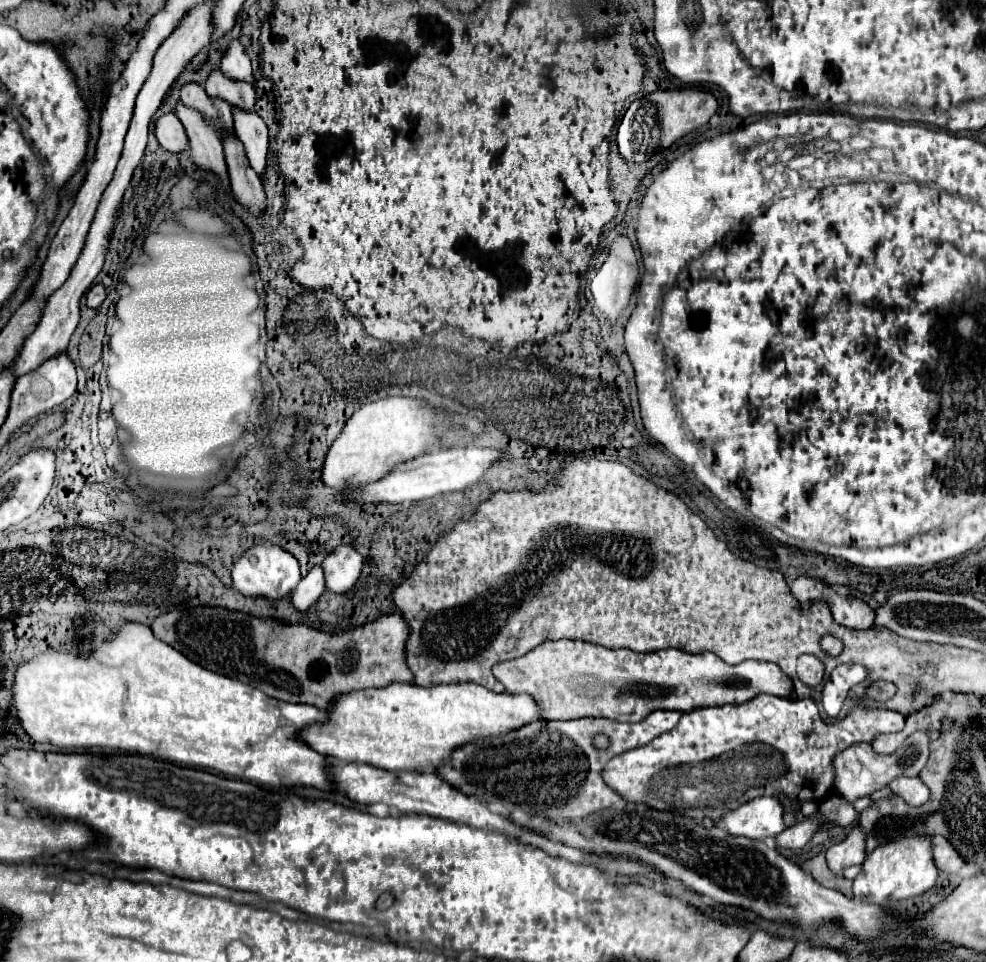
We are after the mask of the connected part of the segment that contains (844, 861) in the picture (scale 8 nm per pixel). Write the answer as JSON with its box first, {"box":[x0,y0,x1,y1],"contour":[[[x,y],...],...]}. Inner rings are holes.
{"box":[826,825,864,873],"contour":[[[854,825],[848,833],[848,837],[842,843],[832,845],[826,851],[826,861],[832,873],[842,873],[846,867],[860,865],[864,861],[864,833],[860,833],[860,827]]]}

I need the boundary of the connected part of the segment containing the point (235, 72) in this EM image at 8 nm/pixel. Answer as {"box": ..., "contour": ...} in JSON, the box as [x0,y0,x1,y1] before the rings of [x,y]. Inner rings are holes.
{"box":[220,41,256,89],"contour":[[[234,41],[228,47],[228,51],[222,59],[220,71],[232,81],[250,83],[256,89],[256,81],[254,81],[254,75],[252,75],[252,69],[250,69],[250,59],[248,59],[248,55],[244,53],[244,47],[238,41]]]}

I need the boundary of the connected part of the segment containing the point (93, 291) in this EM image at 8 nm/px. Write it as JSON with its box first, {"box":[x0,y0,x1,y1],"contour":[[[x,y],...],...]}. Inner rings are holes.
{"box":[86,283,108,309],"contour":[[[102,283],[92,285],[92,287],[90,287],[90,291],[86,293],[86,305],[96,309],[96,307],[100,307],[100,305],[102,305],[102,301],[106,299],[106,295],[108,295],[108,291],[106,291],[106,287],[104,287]]]}

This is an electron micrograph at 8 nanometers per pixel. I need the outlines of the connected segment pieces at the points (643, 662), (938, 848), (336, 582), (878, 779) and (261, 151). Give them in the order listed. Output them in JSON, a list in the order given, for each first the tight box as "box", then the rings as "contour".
[{"box":[492,639,797,723],"contour":[[[572,639],[544,641],[518,659],[498,663],[492,671],[508,693],[532,695],[544,719],[578,719],[590,715],[620,723],[638,723],[656,709],[684,713],[692,707],[744,703],[764,693],[784,699],[797,698],[790,677],[775,663],[749,660],[731,666],[710,652],[692,655],[678,649],[664,649],[636,653]]]},{"box":[932,837,964,873],"contour":[[[932,837],[932,855],[934,855],[934,863],[940,871],[958,873],[964,865],[964,861],[960,861],[960,857],[956,857],[956,851],[952,849],[952,845],[948,845],[948,841],[944,841],[944,837]]]},{"box":[322,545,364,593],"contour":[[[348,545],[336,547],[322,563],[326,591],[330,593],[348,593],[360,579],[364,557]]]},{"box":[834,733,938,805],"contour":[[[914,733],[910,735],[904,745],[890,753],[890,755],[880,755],[872,749],[872,745],[868,743],[860,743],[860,745],[852,745],[852,749],[846,749],[846,753],[840,753],[834,761],[836,765],[836,783],[834,783],[834,793],[838,797],[844,797],[850,805],[854,805],[856,799],[862,797],[870,797],[872,793],[886,789],[890,785],[892,779],[896,779],[898,775],[908,775],[908,777],[918,777],[920,771],[924,769],[926,761],[928,761],[928,741],[936,739],[938,733],[926,735],[926,733]]]},{"box":[232,109,270,179],"contour":[[[232,109],[232,113],[234,113],[234,131],[244,145],[250,167],[258,173],[260,179],[264,179],[264,173],[268,169],[268,145],[270,145],[268,127],[258,117],[256,111]]]}]

